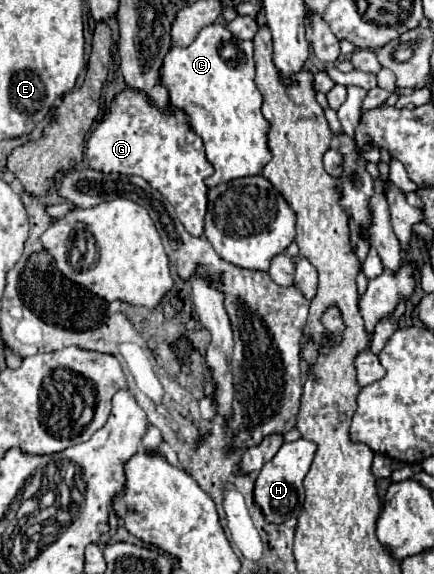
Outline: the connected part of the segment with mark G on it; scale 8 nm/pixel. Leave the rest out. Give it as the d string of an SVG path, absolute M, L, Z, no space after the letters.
M126 88L112 100L110 114L92 132L86 144L86 160L92 170L144 178L176 208L180 222L192 236L204 236L204 178L212 176L214 168L204 156L202 138L190 130L184 112L170 108L170 114L162 114L144 98L144 94Z

